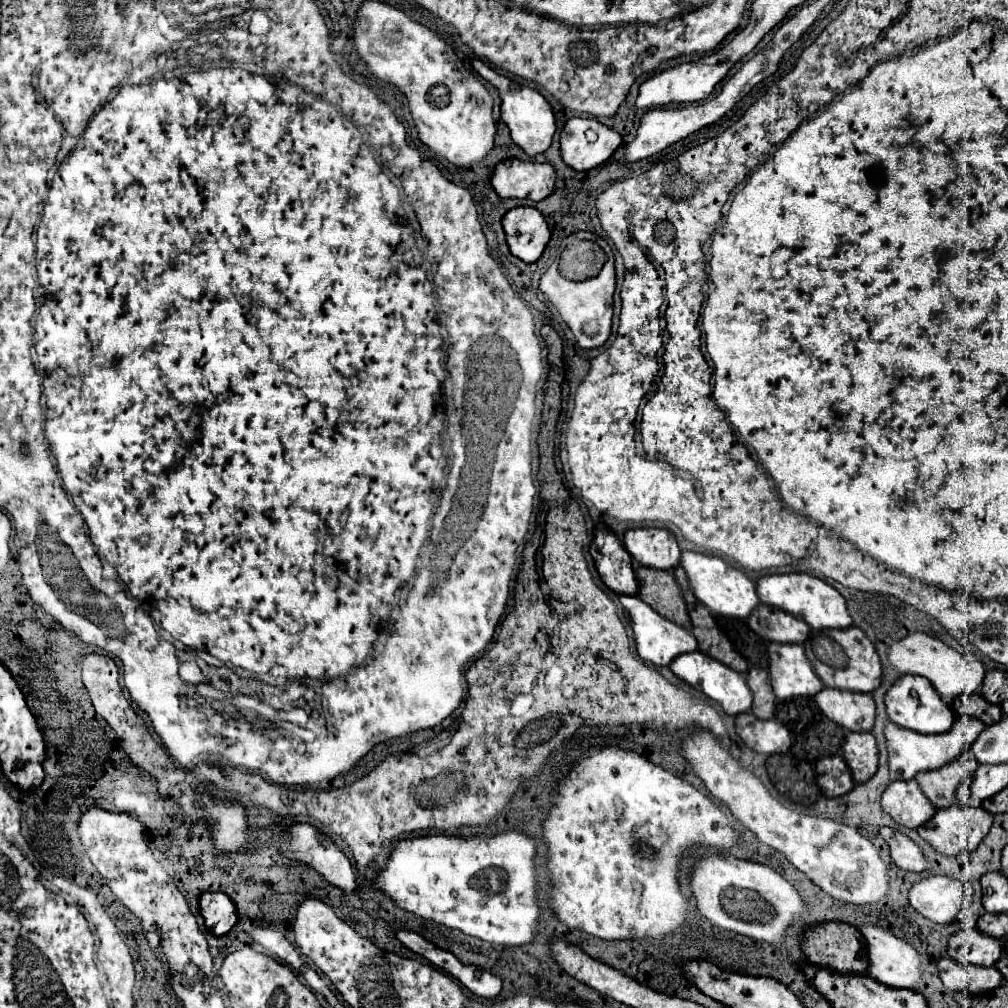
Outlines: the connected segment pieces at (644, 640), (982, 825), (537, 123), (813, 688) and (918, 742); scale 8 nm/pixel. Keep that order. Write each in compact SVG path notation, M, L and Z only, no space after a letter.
M619 596L619 602L625 606L625 610L631 616L631 628L633 628L633 638L635 638L635 648L637 654L647 660L653 662L655 666L669 666L669 662L685 652L693 652L697 650L697 640L691 632L687 632L685 628L677 626L671 620L665 620L663 616L659 616L649 604L645 604L641 598L637 596Z
M953 804L937 816L939 818L933 818L933 826L929 820L921 828L917 828L917 832L939 854L959 854L965 850L973 852L993 824L993 816L987 814L987 810L967 804Z
M477 58L471 62L471 66L481 78L491 82L499 90L499 96L501 96L501 120L509 126L513 142L519 148L523 148L529 156L545 152L551 146L551 138L555 134L555 116L553 116L551 104L537 90L525 88L525 86L519 86L519 84L511 82L509 78L497 74L493 68L489 68L485 62L481 62Z
M777 644L767 646L769 654L769 678L777 698L815 696L823 684L817 678L809 658L801 644Z
M961 716L955 720L955 726L951 728L951 734L915 734L907 728L899 728L893 722L885 726L885 744L887 744L887 754L889 754L889 774L891 780L911 780L915 778L917 772L925 770L937 770L945 766L947 762L955 760L963 750L967 750L975 738L983 732L983 722L971 716Z

